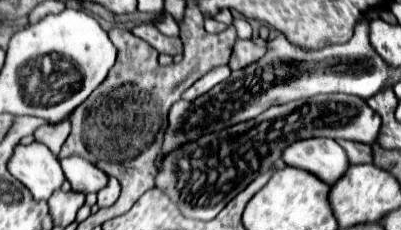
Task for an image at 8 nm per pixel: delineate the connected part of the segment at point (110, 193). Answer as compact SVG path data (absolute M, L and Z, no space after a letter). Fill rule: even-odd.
M108 177L108 185L98 191L98 205L100 207L114 205L118 197L120 197L120 183L116 177Z

